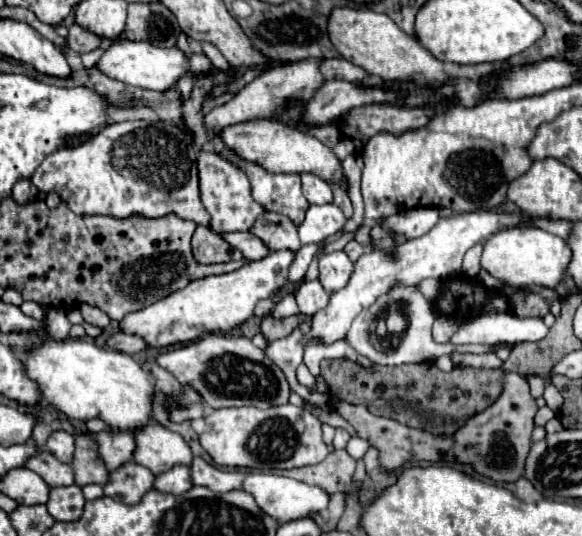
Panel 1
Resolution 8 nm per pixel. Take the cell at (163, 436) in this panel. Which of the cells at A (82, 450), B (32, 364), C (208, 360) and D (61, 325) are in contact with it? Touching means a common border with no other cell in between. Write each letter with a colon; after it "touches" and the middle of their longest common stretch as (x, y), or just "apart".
A: apart
B: touches (141, 425)
C: apart
D: apart

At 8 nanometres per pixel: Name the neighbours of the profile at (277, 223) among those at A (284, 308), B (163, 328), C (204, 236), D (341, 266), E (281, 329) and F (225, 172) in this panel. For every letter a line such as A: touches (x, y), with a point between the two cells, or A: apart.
A: apart
B: touches (283, 249)
C: apart
D: apart
E: apart
F: touches (255, 220)

